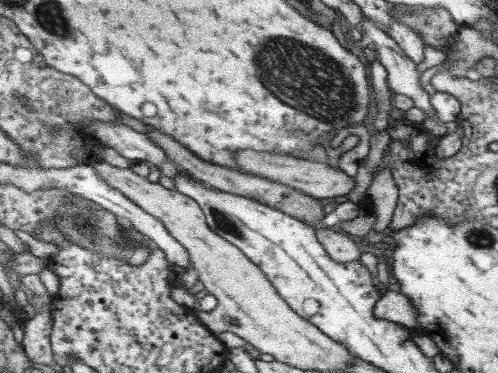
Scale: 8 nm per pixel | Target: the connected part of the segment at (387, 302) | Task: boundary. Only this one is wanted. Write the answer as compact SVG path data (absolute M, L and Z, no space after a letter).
M387 290L379 302L374 306L374 314L378 318L384 318L390 322L402 324L404 327L416 327L417 312L410 304L409 298L396 290Z

